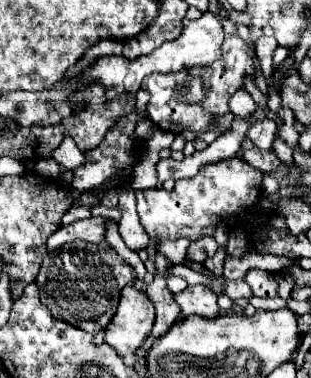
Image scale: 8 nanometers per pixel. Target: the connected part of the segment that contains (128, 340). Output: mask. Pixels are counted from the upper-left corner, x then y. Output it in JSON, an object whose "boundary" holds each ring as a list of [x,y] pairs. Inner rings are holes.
{"boundary":[[[126,286],[120,296],[118,310],[106,326],[106,342],[116,348],[118,354],[126,356],[150,336],[154,324],[154,304],[134,286]]]}

